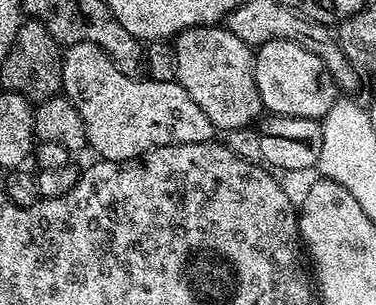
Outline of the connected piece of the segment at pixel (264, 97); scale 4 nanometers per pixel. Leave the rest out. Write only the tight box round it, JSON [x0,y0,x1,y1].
[254,39,340,120]

